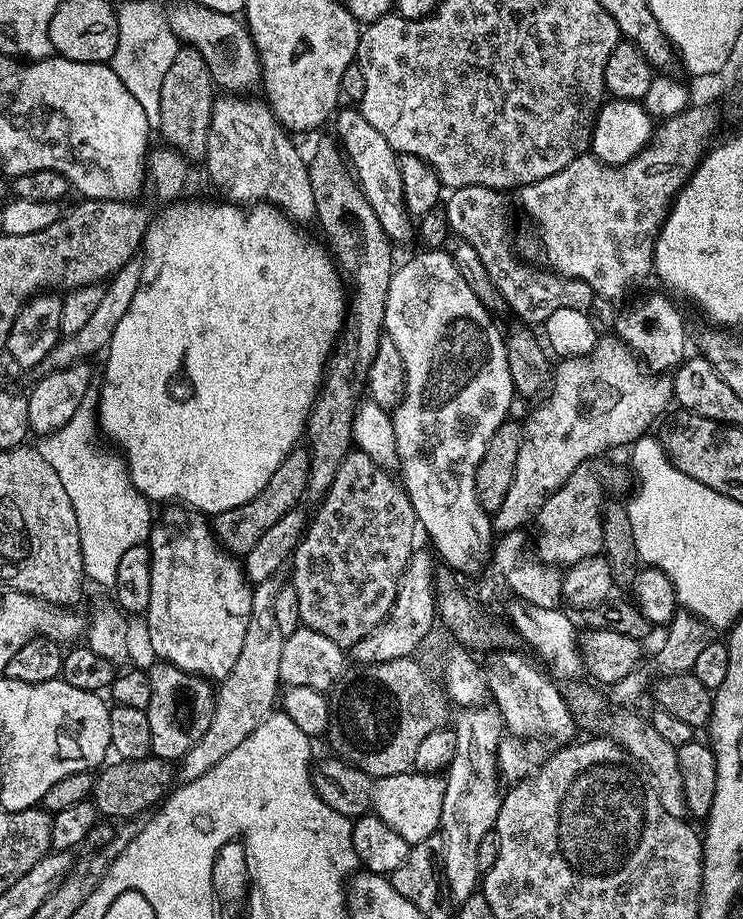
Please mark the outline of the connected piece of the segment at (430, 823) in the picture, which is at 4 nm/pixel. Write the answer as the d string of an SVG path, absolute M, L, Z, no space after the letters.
M411 770L397 776L381 776L375 781L370 793L370 804L373 804L375 815L384 819L393 830L402 838L408 840L409 845L420 844L432 831L439 829L442 824L444 811L444 784L441 777L436 774L425 774L417 770Z

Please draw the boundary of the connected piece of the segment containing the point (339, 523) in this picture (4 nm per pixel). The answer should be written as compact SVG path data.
M361 450L349 451L333 475L328 492L322 497L320 505L324 505L317 510L313 520L311 517L290 561L290 568L293 568L290 580L297 590L301 621L318 634L326 634L344 650L352 649L363 636L382 623L392 609L400 575L414 555L414 520L404 513L405 489L399 483L396 485L383 470L370 454Z

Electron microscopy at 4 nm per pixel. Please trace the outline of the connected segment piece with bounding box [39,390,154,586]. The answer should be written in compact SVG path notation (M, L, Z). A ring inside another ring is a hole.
M90 390L86 394L86 398L82 398L82 406L78 406L78 410L74 414L74 418L70 418L70 422L66 426L62 426L57 432L52 433L51 436L45 436L39 441L40 443L40 456L49 464L50 467L56 471L56 476L60 479L60 484L64 487L64 492L68 495L68 500L72 503L72 508L76 511L76 524L78 529L78 539L80 541L80 555L82 557L82 572L85 577L88 576L96 584L108 584L108 586L115 585L116 571L118 570L118 564L122 562L122 554L126 554L126 550L130 550L130 546L147 541L150 536L150 529L153 527L154 521L152 516L148 513L148 507L150 507L149 501L145 497L141 496L136 491L135 486L132 485L131 479L128 475L128 469L125 461L121 459L119 455L116 456L99 456L96 453L96 432L98 436L98 396L95 391Z

